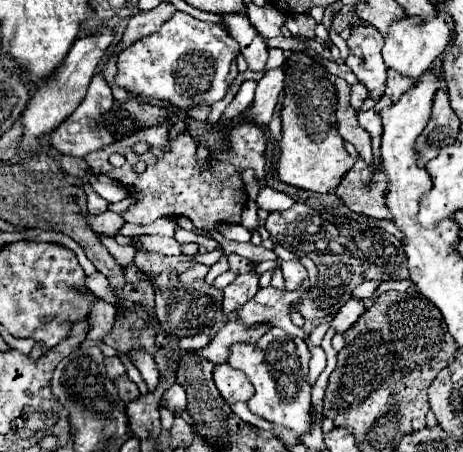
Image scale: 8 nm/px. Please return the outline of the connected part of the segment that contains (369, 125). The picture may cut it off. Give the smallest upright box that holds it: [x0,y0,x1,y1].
[358,109,382,157]

